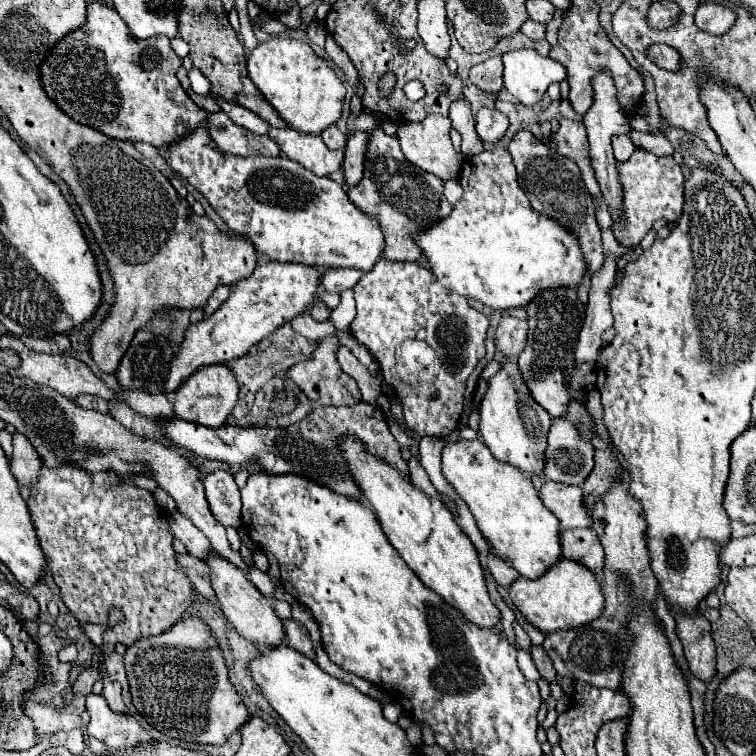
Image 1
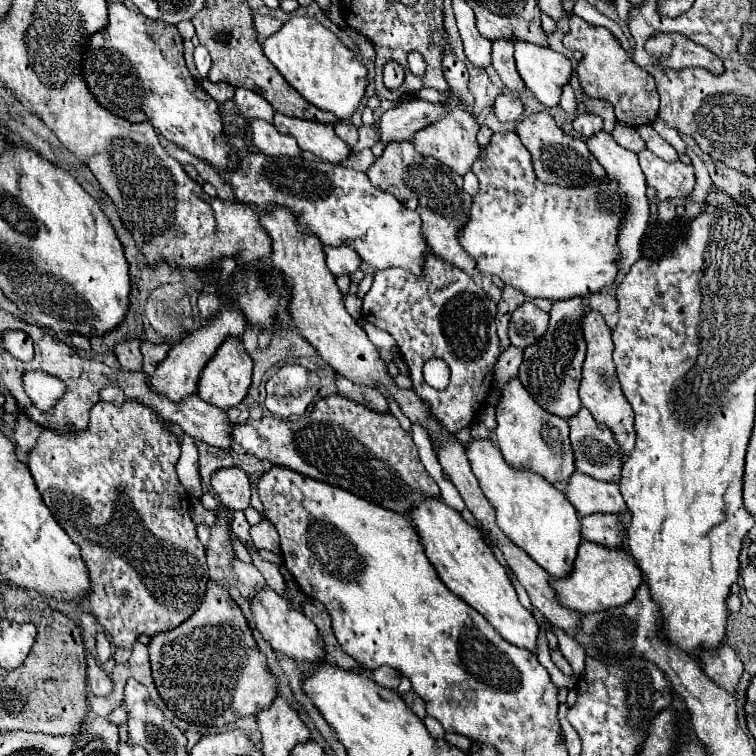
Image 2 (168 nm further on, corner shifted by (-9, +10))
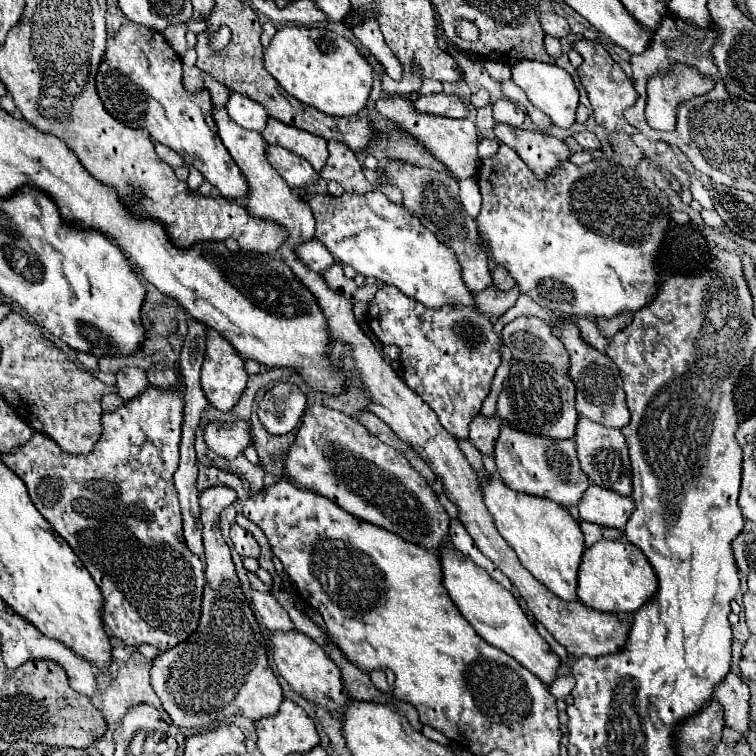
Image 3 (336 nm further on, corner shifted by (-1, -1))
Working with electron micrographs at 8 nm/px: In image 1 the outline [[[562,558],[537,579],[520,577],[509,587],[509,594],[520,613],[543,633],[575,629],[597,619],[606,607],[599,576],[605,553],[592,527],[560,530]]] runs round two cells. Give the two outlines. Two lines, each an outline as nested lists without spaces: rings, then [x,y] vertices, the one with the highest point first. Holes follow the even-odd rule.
[[[592,527],[560,530],[562,557],[582,563],[595,575],[603,571],[605,553]]]
[[[565,557],[541,577],[532,580],[520,577],[508,589],[510,597],[528,623],[545,634],[587,625],[597,619],[606,607],[606,596],[601,591],[599,577],[582,563]]]

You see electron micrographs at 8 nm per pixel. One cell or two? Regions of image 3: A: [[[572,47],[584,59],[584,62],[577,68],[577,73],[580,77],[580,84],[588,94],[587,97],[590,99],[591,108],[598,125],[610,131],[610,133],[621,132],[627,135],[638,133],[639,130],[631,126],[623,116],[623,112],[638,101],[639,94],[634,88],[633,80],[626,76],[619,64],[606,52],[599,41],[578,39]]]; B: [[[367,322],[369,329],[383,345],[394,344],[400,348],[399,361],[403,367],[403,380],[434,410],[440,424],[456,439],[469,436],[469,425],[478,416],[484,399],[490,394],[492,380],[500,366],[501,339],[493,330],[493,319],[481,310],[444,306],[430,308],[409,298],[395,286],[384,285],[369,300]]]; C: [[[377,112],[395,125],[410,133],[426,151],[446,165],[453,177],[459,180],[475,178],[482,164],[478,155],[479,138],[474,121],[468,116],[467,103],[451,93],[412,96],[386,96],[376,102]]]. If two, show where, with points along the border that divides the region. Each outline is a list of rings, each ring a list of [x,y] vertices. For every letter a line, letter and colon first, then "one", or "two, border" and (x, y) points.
A: one
B: one
C: two, border (414, 98), (414, 106), (419, 111), (465, 119)

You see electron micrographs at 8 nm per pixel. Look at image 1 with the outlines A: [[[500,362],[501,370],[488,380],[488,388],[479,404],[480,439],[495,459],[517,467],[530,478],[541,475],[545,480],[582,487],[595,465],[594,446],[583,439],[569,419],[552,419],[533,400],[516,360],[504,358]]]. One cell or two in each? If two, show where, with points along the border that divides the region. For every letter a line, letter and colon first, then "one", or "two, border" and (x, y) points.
A: two, border (552, 419), (548, 430), (542, 475)

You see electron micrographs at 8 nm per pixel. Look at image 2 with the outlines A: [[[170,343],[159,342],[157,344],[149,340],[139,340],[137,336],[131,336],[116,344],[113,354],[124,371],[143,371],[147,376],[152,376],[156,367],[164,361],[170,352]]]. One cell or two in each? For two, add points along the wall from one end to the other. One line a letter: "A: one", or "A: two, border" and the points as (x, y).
A: two, border (141, 340), (139, 347), (141, 370)

